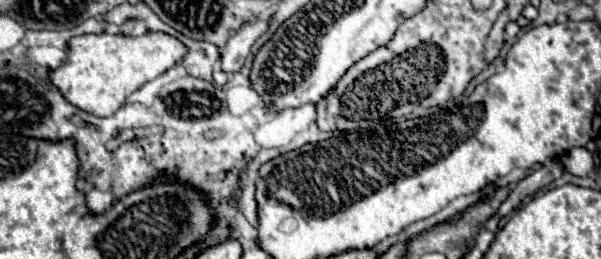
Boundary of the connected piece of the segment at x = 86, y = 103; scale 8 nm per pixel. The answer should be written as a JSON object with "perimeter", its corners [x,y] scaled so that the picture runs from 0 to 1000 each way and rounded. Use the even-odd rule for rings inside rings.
{"perimeter":[[[243,124],[230,147],[183,139],[183,131],[140,131],[113,154],[110,224],[103,255],[83,270],[83,324],[130,425],[156,448],[186,448],[210,378],[236,324],[263,301],[270,278],[300,239],[309,178],[273,124]]]}

